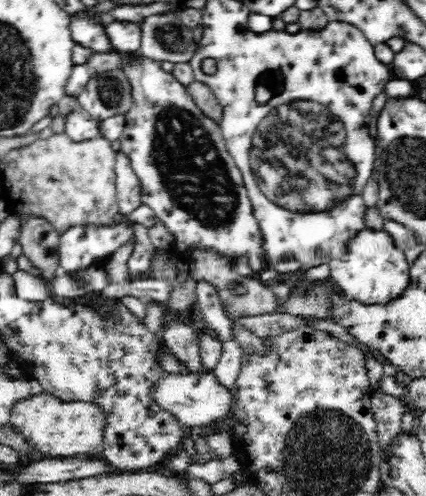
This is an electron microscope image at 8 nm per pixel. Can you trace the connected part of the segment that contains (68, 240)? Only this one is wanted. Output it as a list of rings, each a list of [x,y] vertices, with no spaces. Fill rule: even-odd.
[[[121,220],[112,226],[94,226],[87,224],[84,226],[70,227],[64,234],[60,235],[57,261],[59,268],[64,274],[79,274],[84,272],[91,266],[97,266],[99,259],[105,255],[113,255],[116,248],[120,248],[128,240],[134,237],[134,230],[131,226],[133,223],[127,224],[127,221]]]

